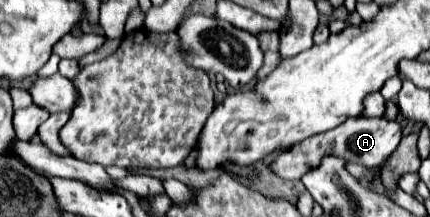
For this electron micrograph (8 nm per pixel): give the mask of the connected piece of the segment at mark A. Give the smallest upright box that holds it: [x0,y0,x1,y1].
[269,117,401,181]

